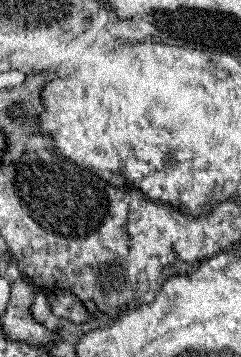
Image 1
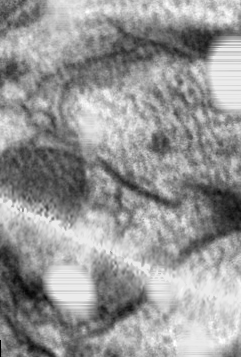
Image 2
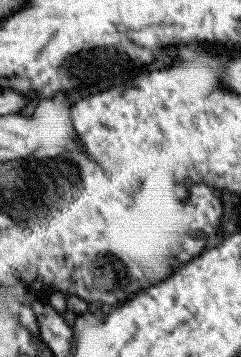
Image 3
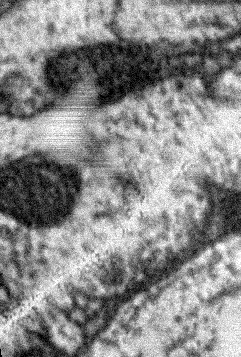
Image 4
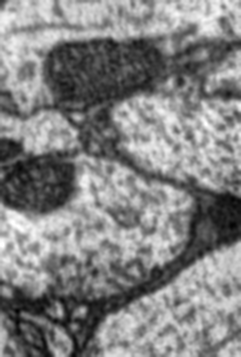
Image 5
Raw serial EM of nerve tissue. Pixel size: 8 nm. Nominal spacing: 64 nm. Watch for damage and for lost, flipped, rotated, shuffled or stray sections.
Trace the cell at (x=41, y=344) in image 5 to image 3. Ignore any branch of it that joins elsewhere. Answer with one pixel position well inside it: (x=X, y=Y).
(x=22, y=313)

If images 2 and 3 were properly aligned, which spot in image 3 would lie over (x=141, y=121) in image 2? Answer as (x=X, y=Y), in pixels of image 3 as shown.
(x=143, y=127)

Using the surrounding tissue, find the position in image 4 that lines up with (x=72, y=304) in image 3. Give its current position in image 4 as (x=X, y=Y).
(x=72, y=300)

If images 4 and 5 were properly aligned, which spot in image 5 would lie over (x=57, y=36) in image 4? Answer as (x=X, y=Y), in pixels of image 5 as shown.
(x=70, y=32)

